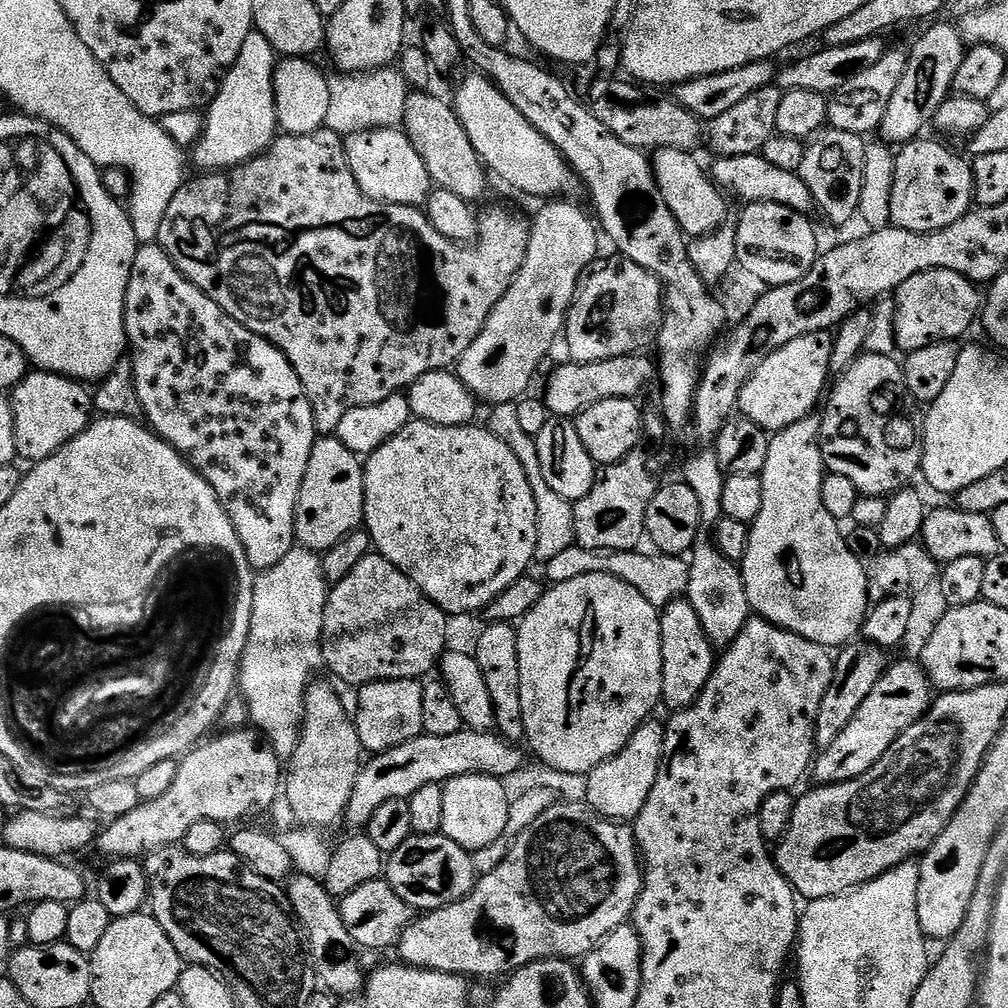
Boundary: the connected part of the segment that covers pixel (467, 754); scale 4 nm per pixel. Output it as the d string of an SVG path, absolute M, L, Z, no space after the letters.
M465 727L458 734L446 734L446 738L427 734L415 736L410 742L402 742L402 746L394 746L385 752L375 753L369 759L372 761L369 764L367 761L361 767L354 786L354 794L348 803L347 823L350 822L356 827L353 829L363 829L370 822L370 818L374 818L374 810L378 810L378 806L383 806L386 802L394 802L395 800L407 800L414 794L414 790L422 790L422 786L427 784L444 784L459 776L494 776L501 778L512 774L526 764L523 751L525 752L523 747L510 743L509 740L505 740L495 731L475 732L472 728Z

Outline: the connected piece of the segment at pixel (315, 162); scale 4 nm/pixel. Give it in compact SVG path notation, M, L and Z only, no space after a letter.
M325 126L319 128L317 132L302 134L301 136L290 136L287 134L277 135L276 139L272 141L272 145L270 145L261 156L255 156L253 160L248 160L246 163L239 164L233 168L205 171L203 174L200 174L197 180L189 179L178 190L178 194L174 194L174 202L170 202L170 210L166 210L166 218L162 218L162 230L160 231L158 243L160 247L163 248L164 253L172 259L173 266L175 266L190 283L194 286L198 286L198 290L205 292L214 302L218 302L218 306L222 306L222 310L226 314L230 314L230 318L234 318L242 326L246 326L246 330L258 334L264 340L269 340L269 342L288 359L290 366L294 366L294 370L302 382L302 390L306 390L306 398L312 403L314 426L316 427L317 433L332 434L335 433L338 422L342 422L342 417L346 414L350 414L350 410L354 410L358 406L374 406L378 402L390 398L395 392L404 392L411 388L413 382L418 378L422 378L422 374L451 369L453 365L459 361L460 356L466 354L470 342L474 342L474 338L478 338L482 326L488 320L488 316L494 310L496 303L504 297L506 290L512 285L512 278L518 274L518 270L526 258L528 234L530 231L529 221L527 219L524 221L516 212L503 212L500 208L488 208L484 213L481 211L478 217L480 231L477 233L474 243L469 246L468 244L457 244L456 241L450 238L442 238L442 234L438 234L438 230L434 230L434 226L428 220L427 215L425 215L419 207L410 204L387 204L386 202L378 202L377 200L370 199L366 194L362 194L362 190L350 170L341 133L331 132L329 128Z

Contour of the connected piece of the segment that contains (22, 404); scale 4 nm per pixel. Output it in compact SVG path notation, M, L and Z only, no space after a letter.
M32 370L11 389L14 414L14 442L22 461L39 462L58 454L62 446L82 434L94 416L89 389L83 383L55 376L52 372Z

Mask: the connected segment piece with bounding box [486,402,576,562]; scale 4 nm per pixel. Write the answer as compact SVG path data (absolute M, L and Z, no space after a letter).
M497 404L486 421L488 431L492 432L506 446L510 446L510 454L522 462L522 470L526 470L526 482L530 482L530 490L534 490L534 506L538 510L538 546L536 547L536 560L543 562L555 558L557 554L563 554L576 544L574 534L574 504L573 501L562 498L562 494L554 494L546 478L542 474L542 462L538 459L538 446L535 436L526 434L518 419L518 406L511 404Z

